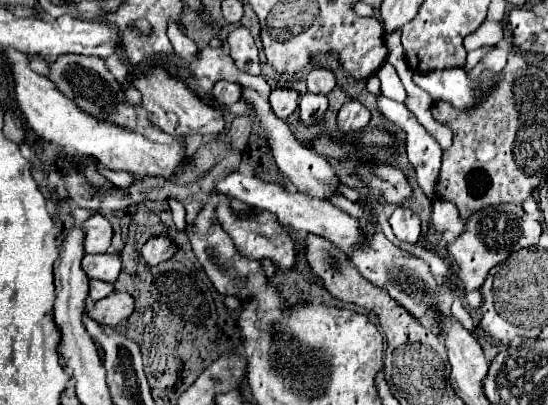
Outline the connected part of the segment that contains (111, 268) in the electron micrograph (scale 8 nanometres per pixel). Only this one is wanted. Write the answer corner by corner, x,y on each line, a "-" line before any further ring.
85,254
81,266
89,278
113,284
121,272
121,258
117,254

